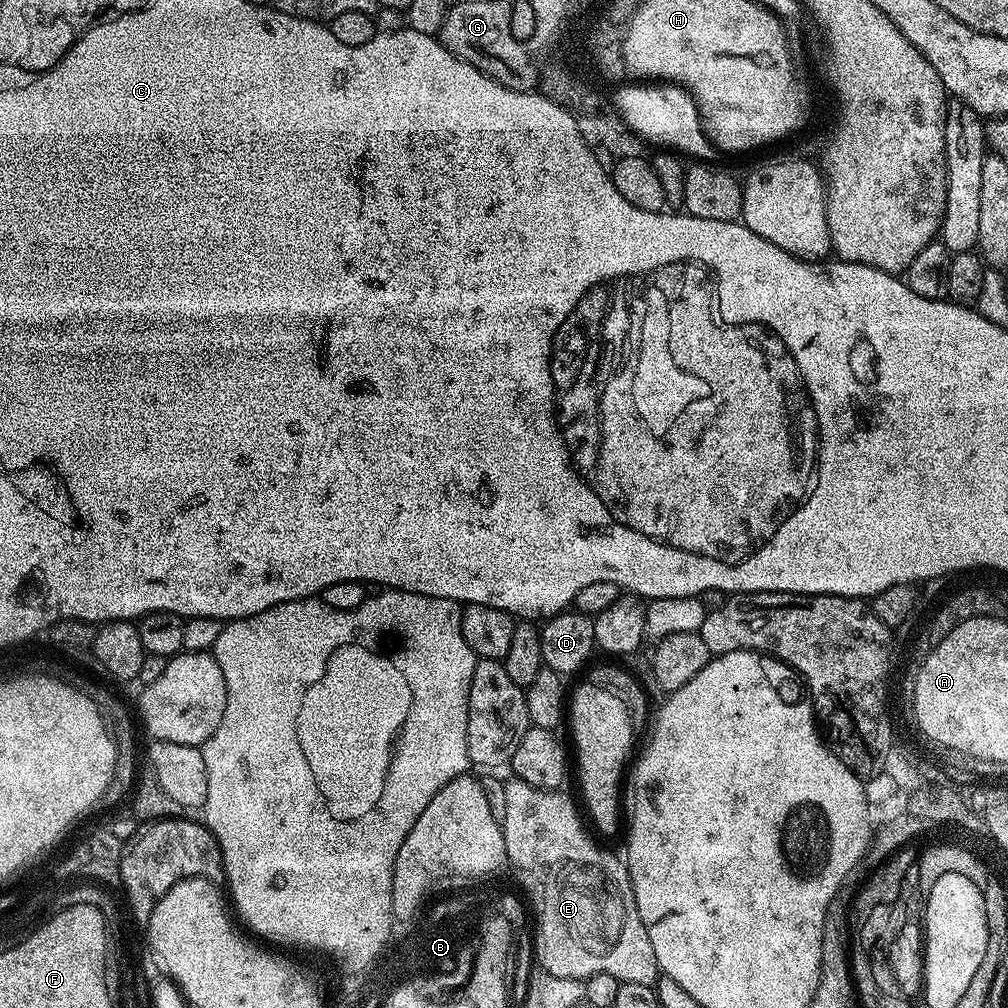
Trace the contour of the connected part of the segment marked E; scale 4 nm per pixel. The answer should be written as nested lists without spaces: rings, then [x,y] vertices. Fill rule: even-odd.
[[[512,778],[506,783],[506,818],[502,821],[504,830],[504,855],[516,856],[524,868],[532,868],[540,880],[544,880],[544,932],[535,929],[534,956],[538,964],[544,967],[543,971],[554,978],[574,978],[585,981],[594,974],[614,974],[622,982],[642,982],[643,984],[655,985],[658,979],[658,965],[656,955],[650,946],[650,938],[642,918],[638,914],[638,906],[634,898],[632,880],[628,876],[628,869],[625,861],[620,860],[612,852],[607,852],[604,848],[599,848],[594,841],[588,837],[588,832],[584,829],[584,824],[580,821],[580,816],[576,813],[576,804],[568,796],[563,796],[563,791],[549,790],[547,788],[531,788],[529,784],[523,784],[521,780]]]

